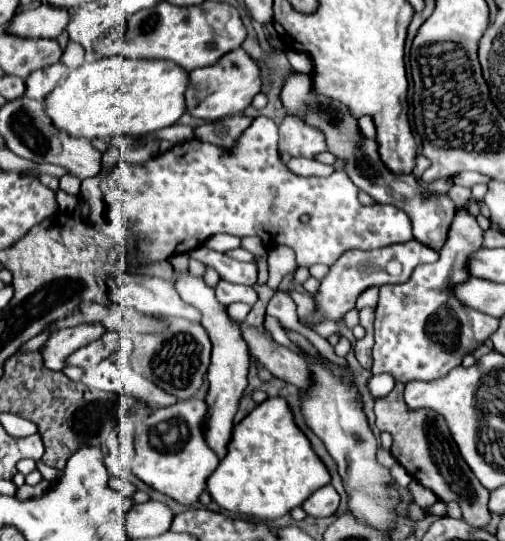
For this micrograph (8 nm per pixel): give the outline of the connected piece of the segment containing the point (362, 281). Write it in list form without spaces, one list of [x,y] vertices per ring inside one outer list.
[[[410,239],[406,243],[396,243],[396,245],[388,245],[382,249],[374,249],[374,251],[360,251],[360,249],[352,249],[348,253],[344,253],[344,257],[340,257],[328,271],[328,275],[320,281],[320,289],[314,295],[316,301],[316,311],[300,321],[304,327],[314,327],[318,325],[322,319],[332,319],[334,323],[338,323],[350,309],[354,309],[356,299],[360,297],[360,293],[364,289],[370,287],[382,287],[386,283],[404,283],[410,279],[412,271],[422,265],[422,263],[434,263],[438,261],[438,251],[416,241]]]

